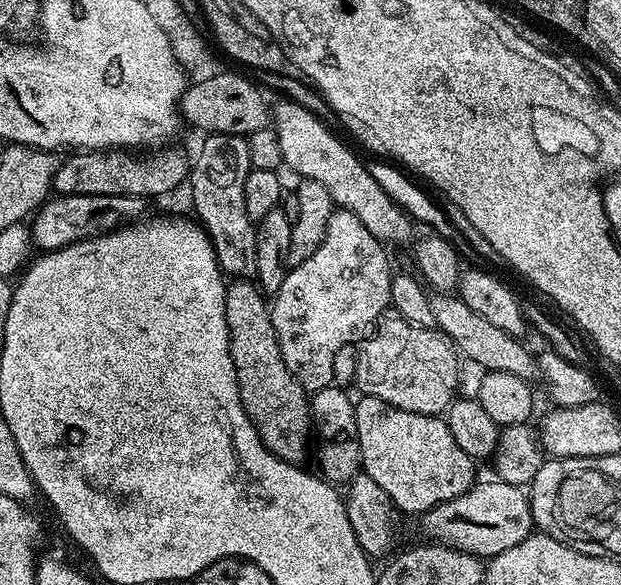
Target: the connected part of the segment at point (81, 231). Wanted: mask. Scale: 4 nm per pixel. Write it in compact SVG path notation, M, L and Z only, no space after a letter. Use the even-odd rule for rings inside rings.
M83 194L82 196L54 195L46 199L45 203L37 209L31 220L31 240L34 245L41 247L42 253L54 252L60 248L71 246L80 240L91 240L95 236L101 236L104 232L113 232L124 224L134 223L146 215L150 201L143 196L96 196L95 194Z

